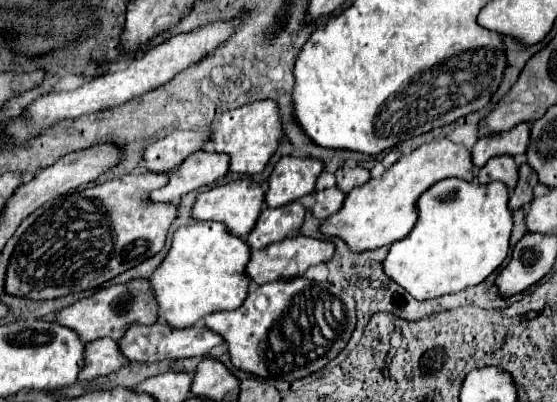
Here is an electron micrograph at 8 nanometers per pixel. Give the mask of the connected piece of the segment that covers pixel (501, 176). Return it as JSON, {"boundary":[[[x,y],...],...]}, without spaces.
{"boundary":[[[508,155],[492,157],[492,159],[480,169],[478,181],[480,181],[480,183],[502,181],[502,183],[506,183],[508,189],[514,189],[516,181],[518,181],[518,165],[516,165],[514,159],[508,157]]]}

